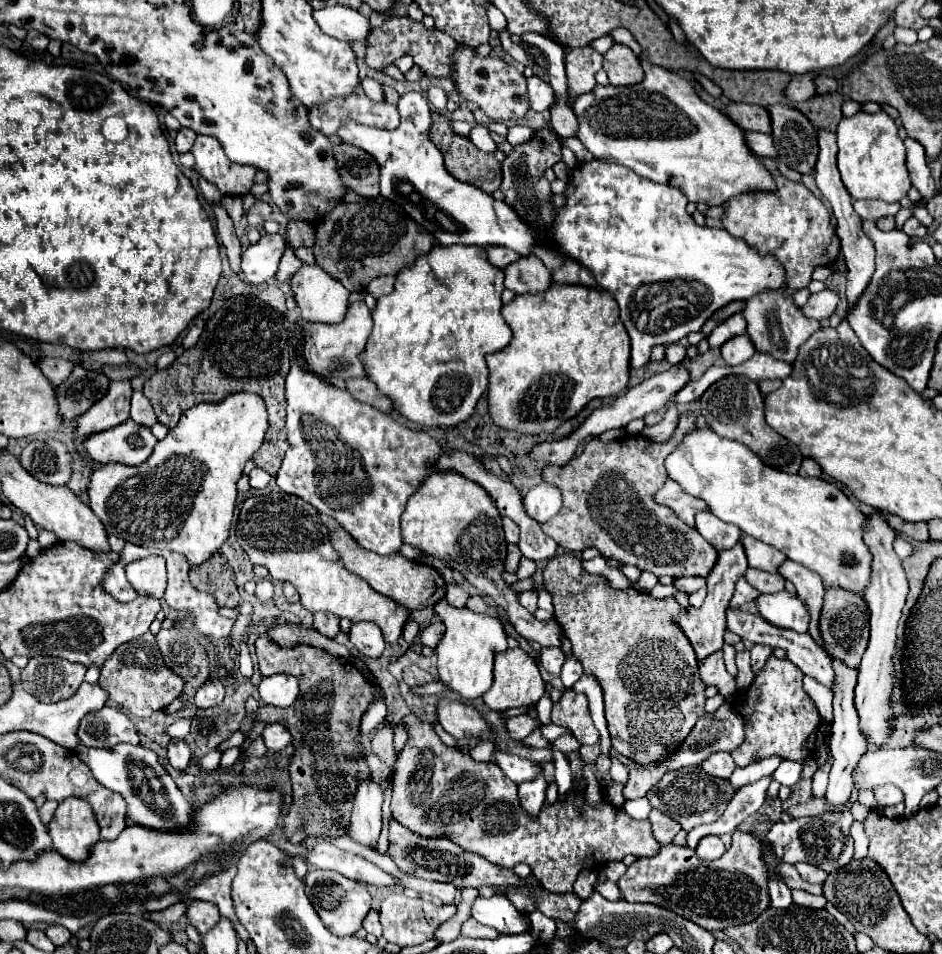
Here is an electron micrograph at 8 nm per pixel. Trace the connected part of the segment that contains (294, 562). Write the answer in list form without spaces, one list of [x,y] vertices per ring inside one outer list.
[[[282,491],[256,493],[242,505],[236,539],[254,565],[268,567],[272,579],[290,581],[300,593],[300,603],[308,611],[324,611],[340,619],[348,617],[352,623],[372,621],[382,629],[386,643],[396,643],[400,639],[410,619],[410,609],[372,591],[364,579],[340,567],[340,559],[336,559],[336,551],[332,551],[328,543],[328,529],[320,523],[318,511],[312,509],[312,505],[294,495],[284,495]]]

